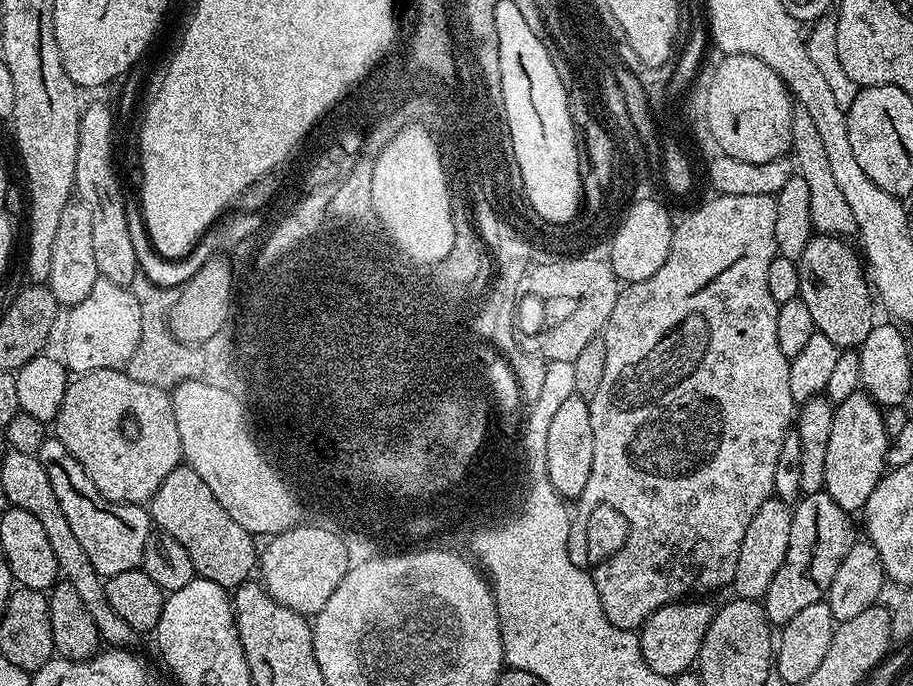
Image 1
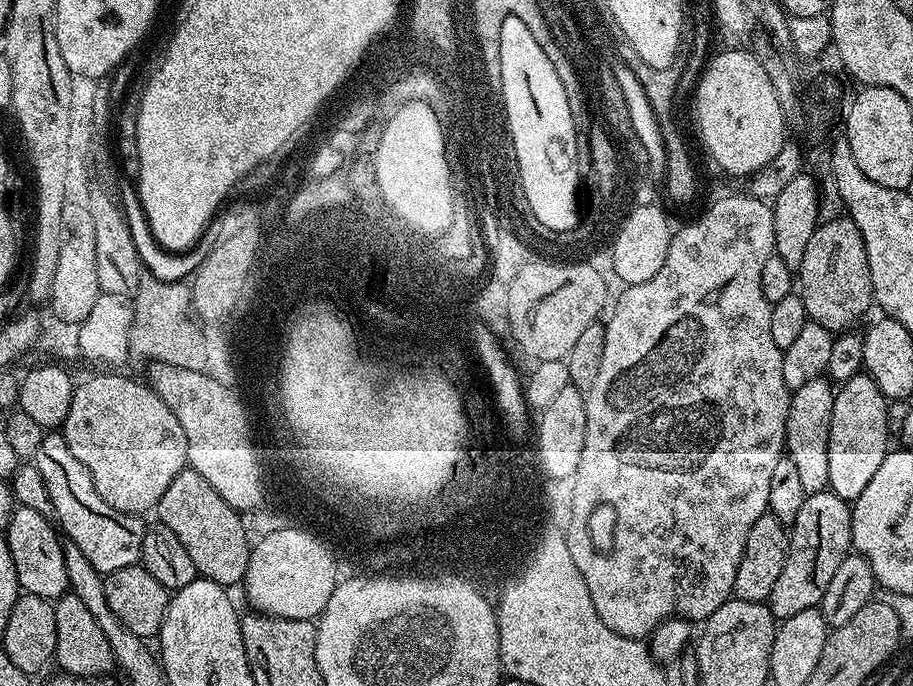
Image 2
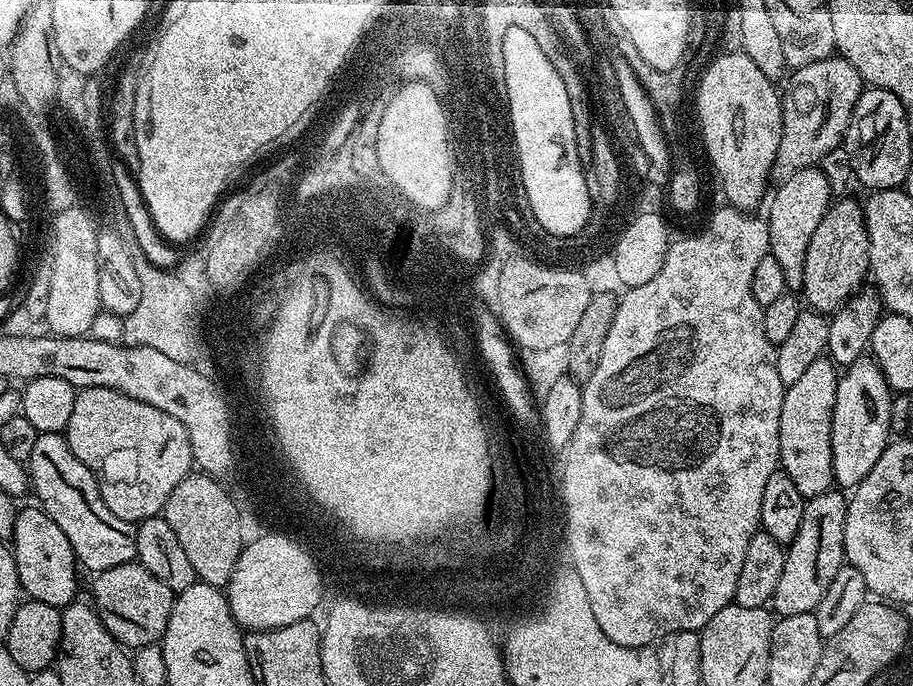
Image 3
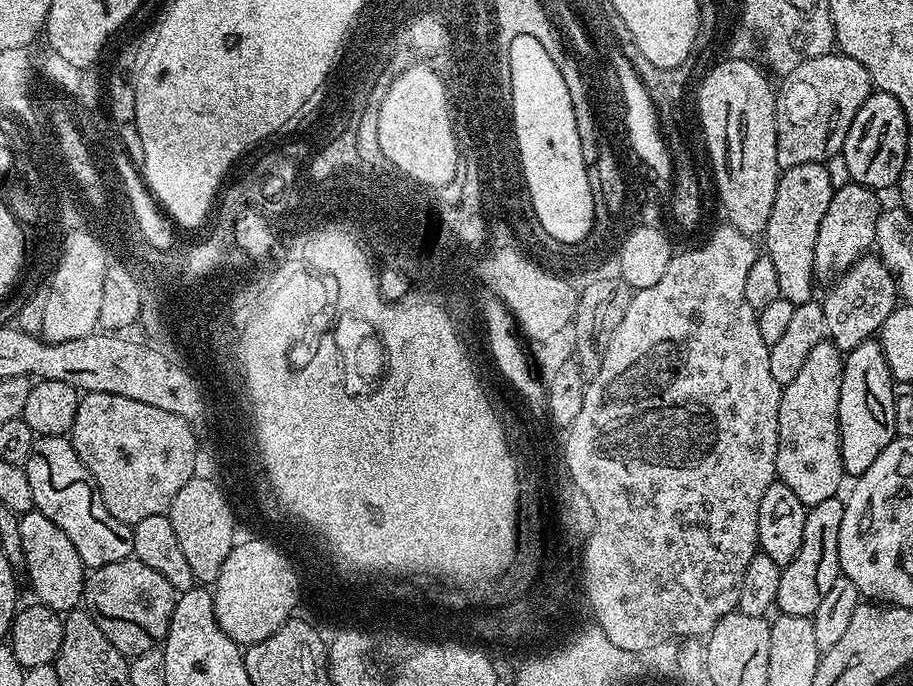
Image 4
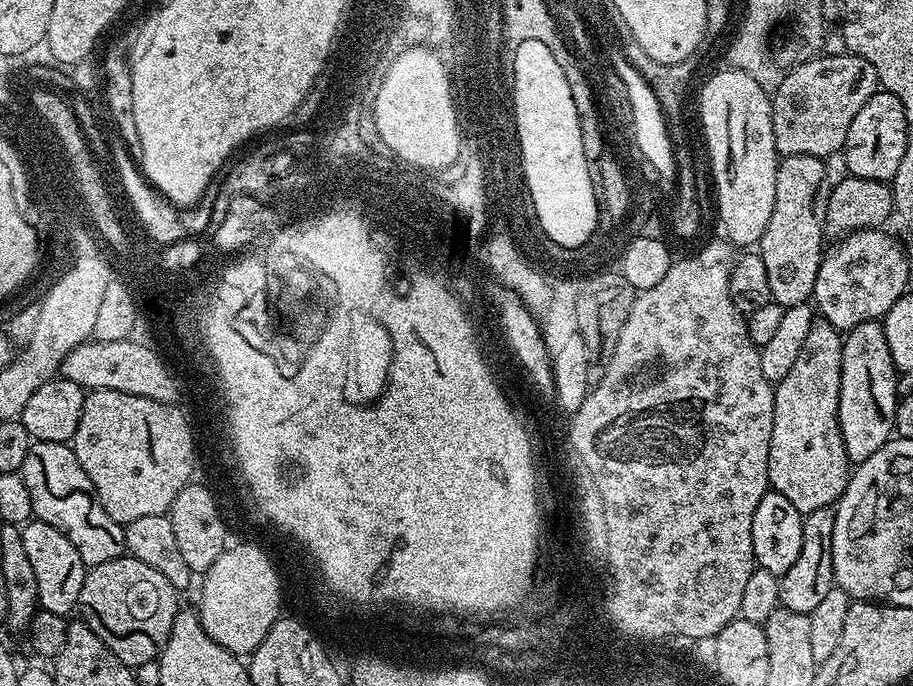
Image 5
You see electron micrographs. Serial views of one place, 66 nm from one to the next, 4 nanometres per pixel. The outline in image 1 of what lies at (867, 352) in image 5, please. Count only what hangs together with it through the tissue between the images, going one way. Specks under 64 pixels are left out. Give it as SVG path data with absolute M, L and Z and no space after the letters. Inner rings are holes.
M861 390L850 394L850 398L846 398L842 403L835 405L832 413L832 433L830 434L830 446L826 446L826 478L824 479L823 491L830 494L830 498L834 498L834 502L838 502L838 506L842 506L842 510L846 510L849 514L856 514L863 509L864 504L870 498L870 494L874 494L874 486L878 486L881 476L886 471L886 461L888 459L888 441L889 436L884 433L884 414L879 404L874 403L868 397L868 393Z

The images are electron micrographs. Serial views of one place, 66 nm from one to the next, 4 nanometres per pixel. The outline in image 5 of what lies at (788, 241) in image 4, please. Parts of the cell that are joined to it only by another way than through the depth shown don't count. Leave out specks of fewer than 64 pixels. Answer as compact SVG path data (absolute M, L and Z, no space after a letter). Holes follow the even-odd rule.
M794 154L783 157L776 166L776 189L774 190L774 214L766 234L762 234L758 245L758 255L766 266L766 279L770 282L770 294L775 303L786 308L808 304L812 299L814 278L818 278L821 259L826 251L826 206L830 191L828 168L823 159L810 154Z

